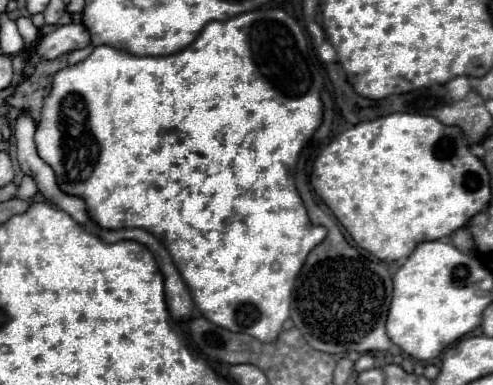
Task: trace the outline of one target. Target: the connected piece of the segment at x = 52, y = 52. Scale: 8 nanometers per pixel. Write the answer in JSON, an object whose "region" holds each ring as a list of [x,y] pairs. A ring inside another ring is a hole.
{"region":[[[65,24],[41,38],[37,46],[37,54],[41,58],[53,60],[53,58],[59,58],[61,54],[69,54],[89,44],[91,44],[91,34],[83,24]]]}

